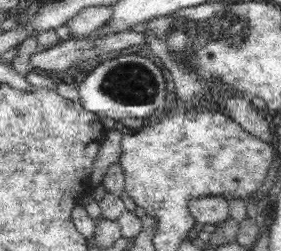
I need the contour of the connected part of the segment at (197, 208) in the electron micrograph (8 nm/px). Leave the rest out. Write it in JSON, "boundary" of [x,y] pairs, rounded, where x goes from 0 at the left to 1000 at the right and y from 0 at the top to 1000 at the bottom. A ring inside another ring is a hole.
{"boundary":[[[705,781],[701,793],[673,793],[665,829],[673,829],[673,845],[705,900],[765,900],[819,873],[815,793],[808,785]]]}

